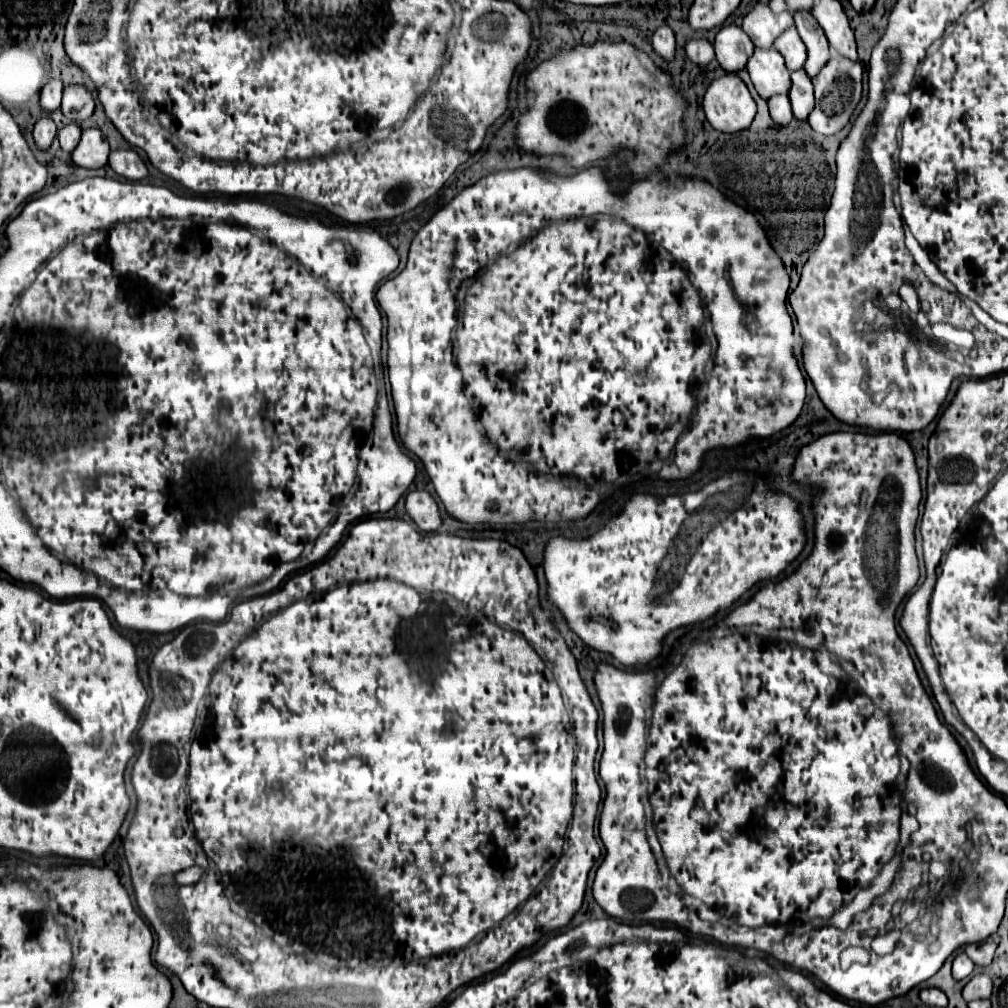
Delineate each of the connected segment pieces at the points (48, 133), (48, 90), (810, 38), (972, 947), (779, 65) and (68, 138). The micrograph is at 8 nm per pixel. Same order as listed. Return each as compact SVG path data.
M42 118L42 120L36 122L32 134L34 134L36 146L40 150L48 150L50 144L52 144L52 140L54 140L54 136L56 136L56 124L50 118Z
M48 80L48 84L40 92L40 104L46 112L54 112L60 108L62 100L62 82L60 80Z
M794 12L794 20L796 20L796 28L800 32L802 42L808 48L808 60L804 64L804 72L810 78L816 78L816 74L820 72L820 66L824 66L824 62L828 62L830 58L828 40L824 36L824 30L820 30L816 20L812 18L812 14Z
M978 942L978 944L968 944L964 948L964 952L976 966L988 966L994 958L994 950L996 950L994 942Z
M756 48L746 68L760 98L768 100L776 94L790 92L790 86L792 86L790 72L784 64L784 58L774 48L768 48L768 50Z
M68 124L68 126L64 126L64 128L58 132L58 140L60 140L62 150L72 152L72 150L78 146L78 142L80 142L80 126L78 126L78 124Z

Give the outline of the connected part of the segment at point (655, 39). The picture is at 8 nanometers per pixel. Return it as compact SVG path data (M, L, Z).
M660 26L654 36L652 36L652 48L666 60L672 62L674 60L674 52L676 52L676 42L674 42L674 32L670 30L670 26Z

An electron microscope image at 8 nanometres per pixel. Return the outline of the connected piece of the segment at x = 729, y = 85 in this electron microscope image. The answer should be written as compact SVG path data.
M724 74L708 86L702 110L714 130L732 134L752 124L756 116L756 102L736 74Z

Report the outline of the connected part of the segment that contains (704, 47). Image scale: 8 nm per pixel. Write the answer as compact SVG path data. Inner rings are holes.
M692 40L686 44L686 54L688 58L698 64L698 66L706 66L714 60L714 48L708 40Z

